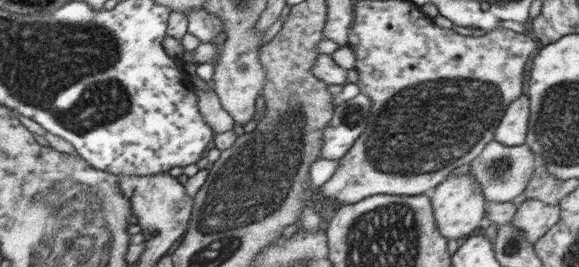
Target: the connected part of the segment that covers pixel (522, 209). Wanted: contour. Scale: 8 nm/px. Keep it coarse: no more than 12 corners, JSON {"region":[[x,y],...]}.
{"region":[[525,199],[511,223],[534,244],[559,218],[559,206]]}

